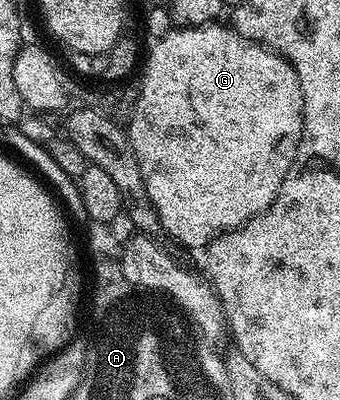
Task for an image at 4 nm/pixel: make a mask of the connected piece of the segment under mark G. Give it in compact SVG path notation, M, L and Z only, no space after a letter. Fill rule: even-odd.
M224 22L208 23L202 27L179 27L168 31L162 39L152 44L149 56L144 56L145 76L139 82L137 104L133 110L131 121L127 124L127 134L131 149L138 159L139 169L142 171L143 183L146 186L147 197L158 214L160 230L170 235L174 244L183 247L207 247L212 239L226 235L237 227L266 211L275 201L287 173L297 156L297 146L301 140L302 110L300 93L301 81L297 70L277 51L264 47L261 43L252 43L244 39L232 26Z

